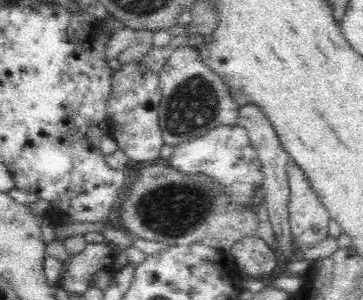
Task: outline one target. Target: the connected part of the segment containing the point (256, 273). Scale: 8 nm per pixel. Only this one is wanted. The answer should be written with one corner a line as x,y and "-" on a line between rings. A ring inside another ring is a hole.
246,235
241,241
238,241
230,251
230,256
237,263
237,269
241,275
256,277
268,275
276,267
276,249
268,248
268,245
258,235

